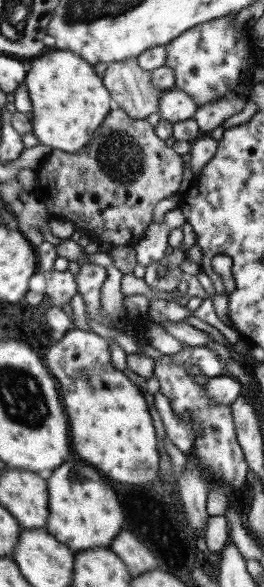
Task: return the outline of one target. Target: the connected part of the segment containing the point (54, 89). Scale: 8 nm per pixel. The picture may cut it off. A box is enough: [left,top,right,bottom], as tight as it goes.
[25,48,115,152]

